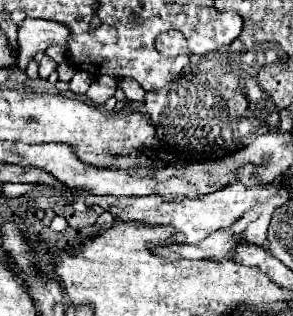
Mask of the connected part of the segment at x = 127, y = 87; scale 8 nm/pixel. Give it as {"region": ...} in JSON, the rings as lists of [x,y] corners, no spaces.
{"region":[[[124,78],[124,80],[120,80],[118,86],[122,88],[122,92],[124,92],[132,102],[144,104],[144,90],[140,88],[140,84],[138,84],[134,78]]]}

